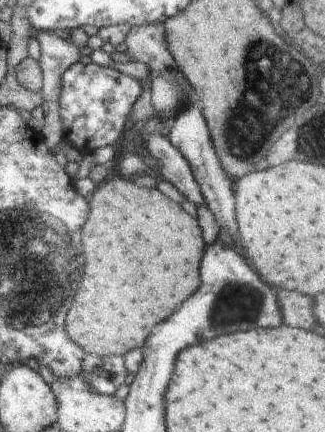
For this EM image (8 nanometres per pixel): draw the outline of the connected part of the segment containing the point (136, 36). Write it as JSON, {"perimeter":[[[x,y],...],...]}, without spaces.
{"perimeter":[[[162,24],[134,26],[125,39],[128,55],[144,63],[149,73],[176,68],[175,59],[167,46],[165,27]]]}

